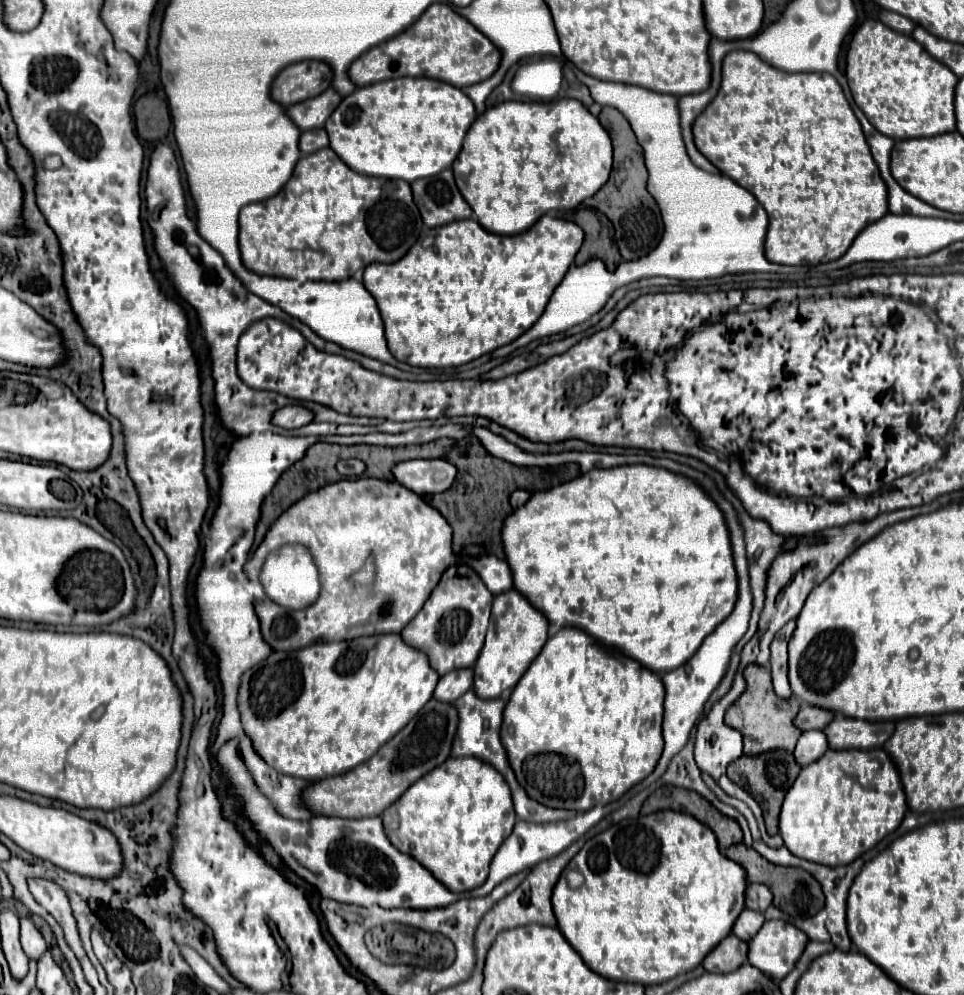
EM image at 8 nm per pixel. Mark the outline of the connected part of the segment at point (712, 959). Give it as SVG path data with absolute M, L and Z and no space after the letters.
M729 935L707 955L707 959L703 959L701 965L709 973L735 971L737 967L741 967L747 961L747 951L749 949L745 941L737 939L735 935Z

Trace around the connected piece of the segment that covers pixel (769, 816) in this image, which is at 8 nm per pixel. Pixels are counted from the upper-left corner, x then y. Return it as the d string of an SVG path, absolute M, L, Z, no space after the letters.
M769 751L765 755L757 755L757 757L741 757L737 761L733 761L727 769L727 777L737 783L739 787L743 787L745 791L751 793L751 797L759 803L763 817L765 817L765 827L769 835L777 835L779 831L779 811L781 811L781 803L783 797L787 793L787 789L793 785L793 781L797 779L801 767L795 763L793 755L787 751Z

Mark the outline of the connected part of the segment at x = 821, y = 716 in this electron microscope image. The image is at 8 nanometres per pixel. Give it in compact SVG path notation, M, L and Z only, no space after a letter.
M805 705L799 709L799 713L795 715L793 723L799 731L811 731L811 729L819 729L823 731L833 719L833 713L831 711L825 711L825 709L819 709L819 707L811 707L811 705Z

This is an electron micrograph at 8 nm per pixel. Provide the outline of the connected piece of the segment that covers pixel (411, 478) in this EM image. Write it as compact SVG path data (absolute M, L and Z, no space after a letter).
M413 459L397 463L391 473L403 487L419 495L431 495L447 491L455 479L457 469L445 459Z

